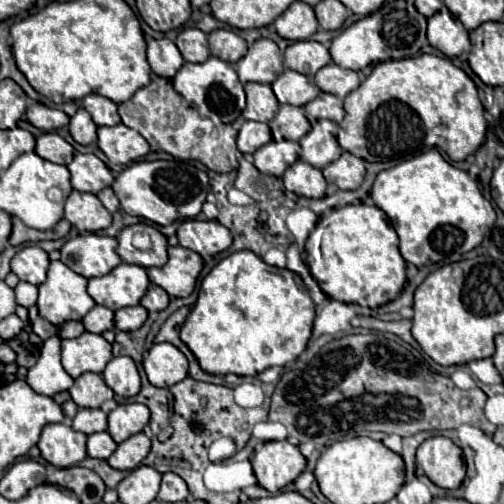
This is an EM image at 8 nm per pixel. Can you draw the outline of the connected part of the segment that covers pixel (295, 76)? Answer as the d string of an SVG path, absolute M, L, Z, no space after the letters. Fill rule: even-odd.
M286 69L272 83L272 89L274 89L278 101L288 103L288 105L306 105L320 93L320 89L306 75L292 71L292 69Z

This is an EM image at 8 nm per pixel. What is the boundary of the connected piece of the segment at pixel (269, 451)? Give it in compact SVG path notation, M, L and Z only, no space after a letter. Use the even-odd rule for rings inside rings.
M266 441L252 455L250 463L258 485L270 493L292 483L306 467L306 459L300 449L288 441Z

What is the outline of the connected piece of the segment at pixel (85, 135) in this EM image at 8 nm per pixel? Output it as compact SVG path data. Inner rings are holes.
M78 109L76 115L70 119L70 135L80 145L96 143L96 129L98 127L86 109Z

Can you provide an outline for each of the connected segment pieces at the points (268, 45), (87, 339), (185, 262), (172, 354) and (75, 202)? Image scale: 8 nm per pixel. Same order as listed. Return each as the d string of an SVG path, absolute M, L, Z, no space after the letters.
M258 39L236 63L236 73L242 83L272 83L282 71L282 51L272 39Z
M84 331L80 337L62 339L60 357L64 371L76 379L86 371L102 373L112 359L112 345L102 335Z
M168 247L168 263L150 267L148 277L172 297L188 297L202 271L202 257L186 247Z
M156 343L144 357L144 371L152 385L172 387L188 375L188 359L172 343Z
M72 191L68 195L64 217L80 231L90 231L90 233L106 229L112 223L112 215L100 203L100 199L92 193L82 193L82 191Z

